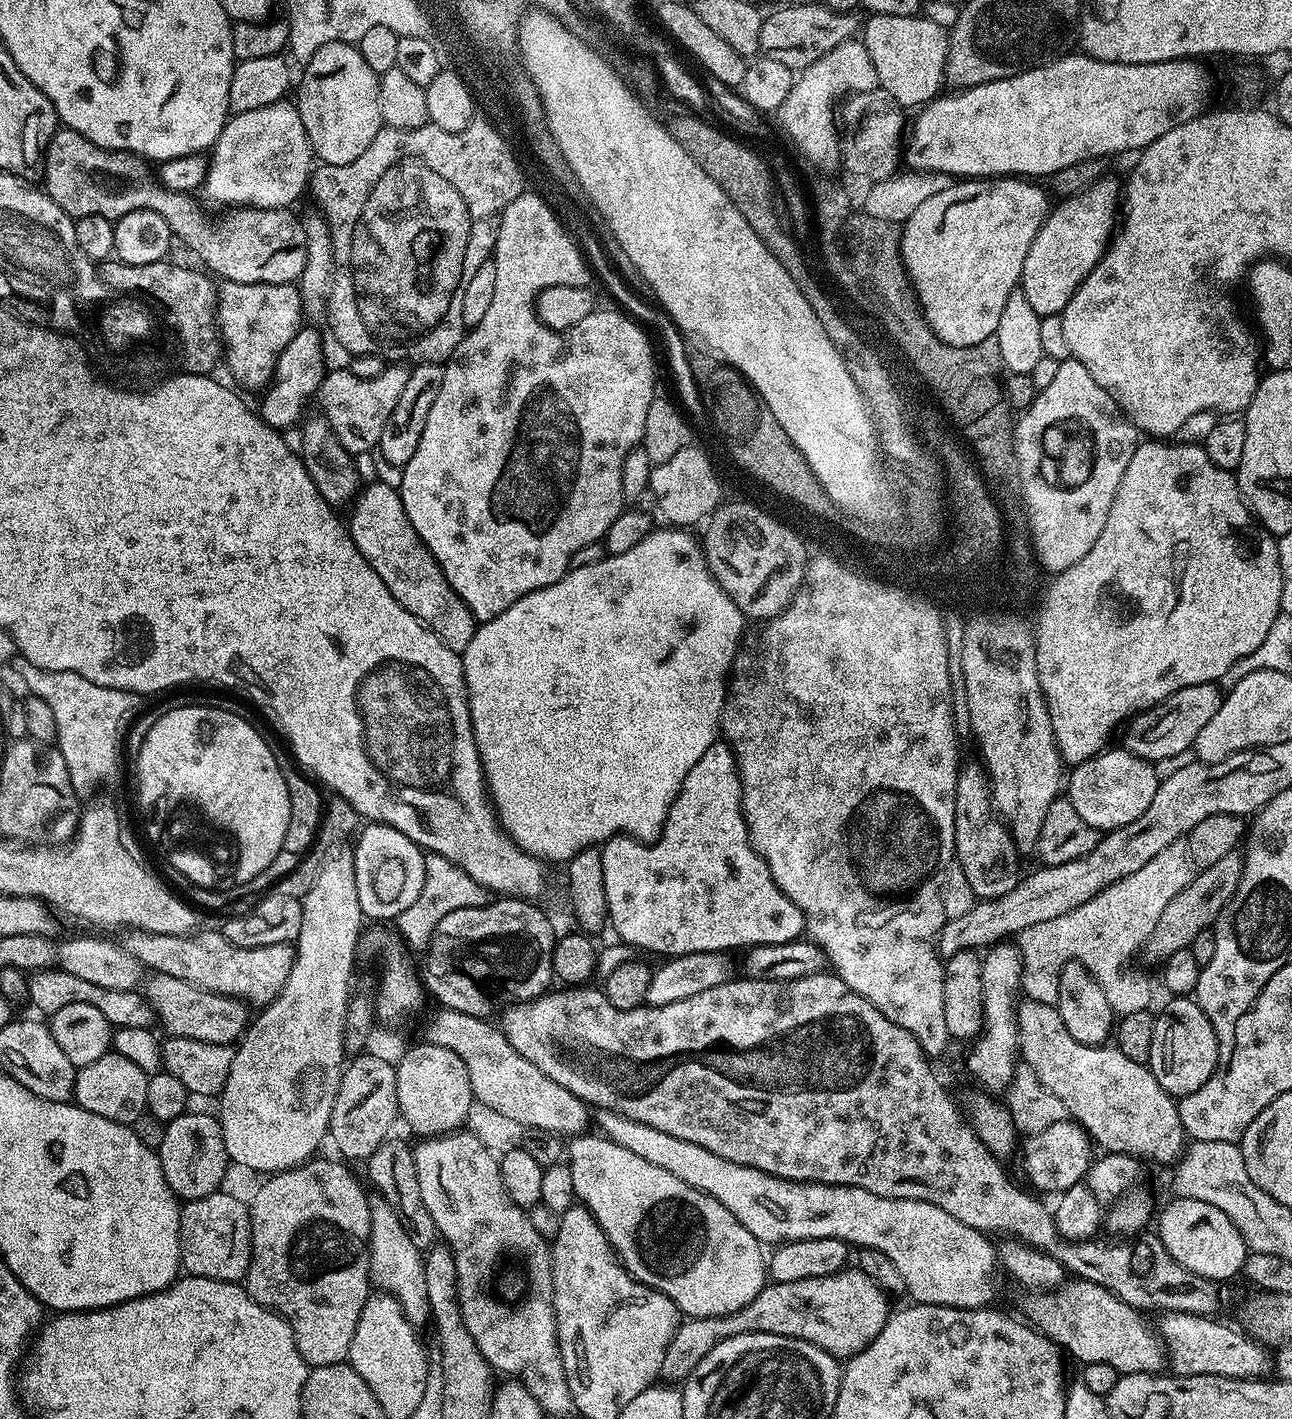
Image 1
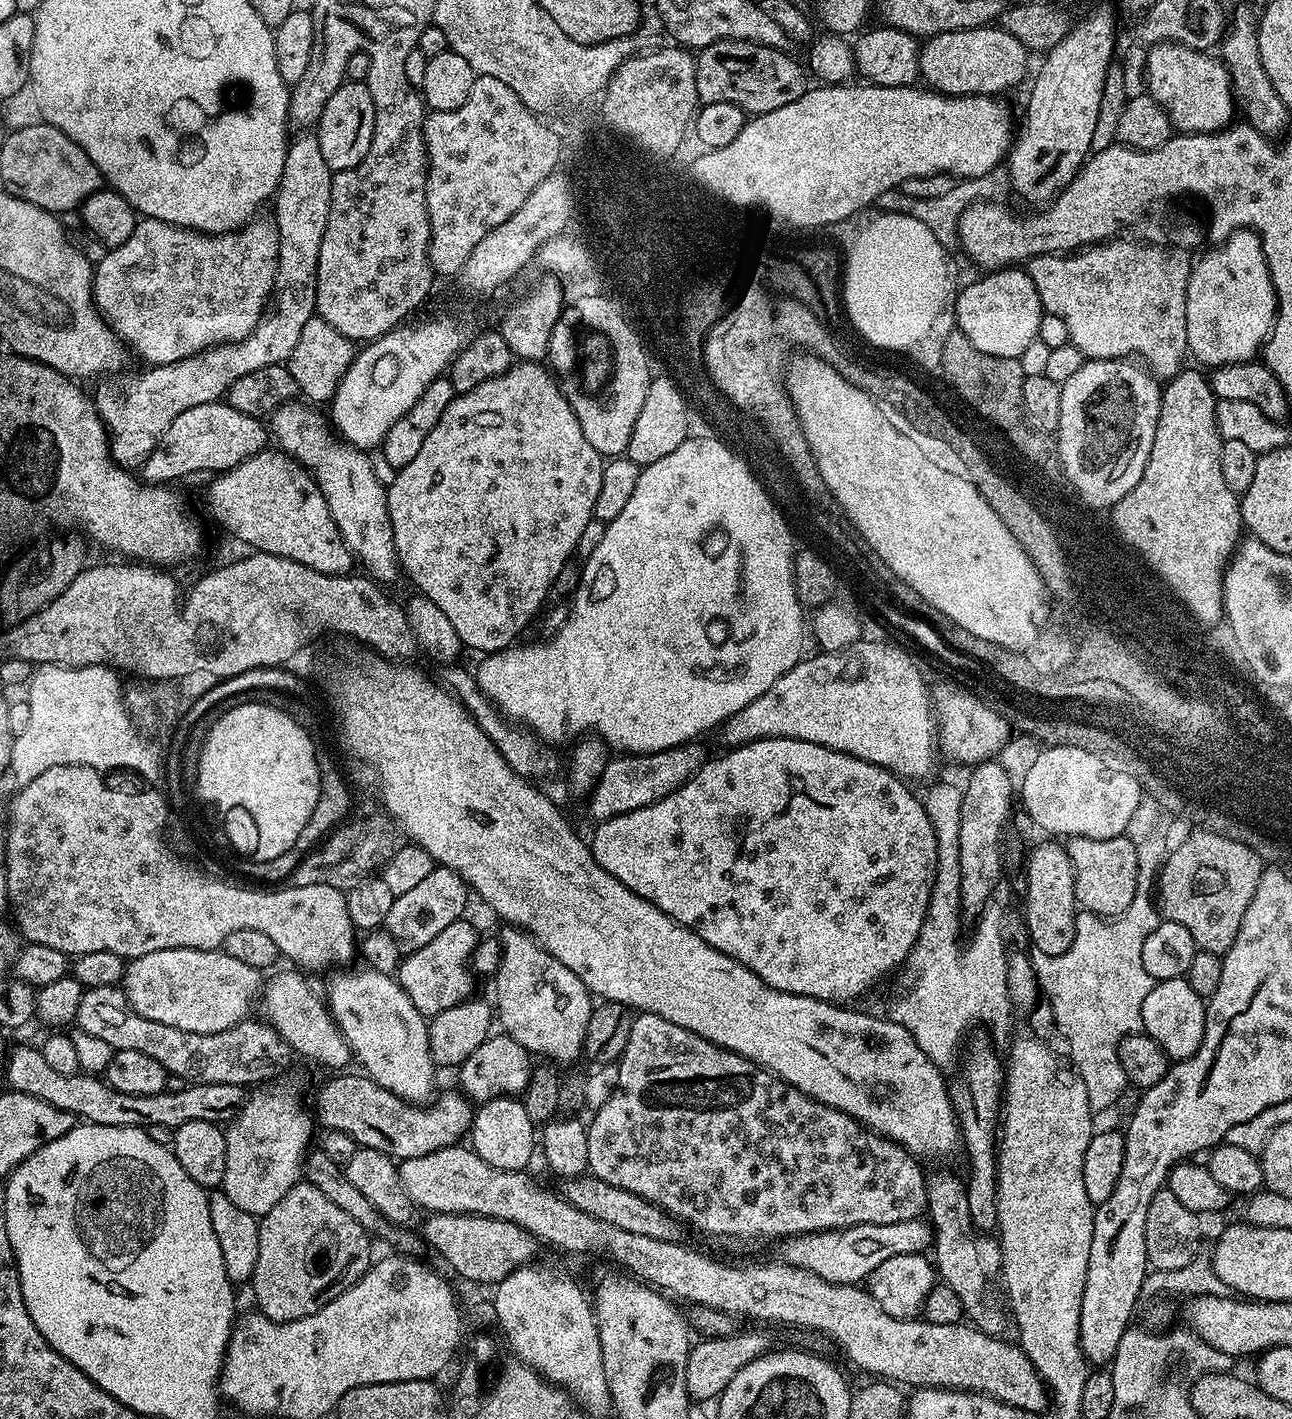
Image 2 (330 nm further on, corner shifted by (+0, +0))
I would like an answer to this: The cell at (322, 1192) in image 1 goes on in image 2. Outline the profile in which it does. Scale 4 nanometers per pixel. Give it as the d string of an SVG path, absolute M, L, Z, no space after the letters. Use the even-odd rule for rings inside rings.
M297 1181L268 1213L259 1217L259 1221L258 1262L254 1265L250 1289L256 1295L258 1311L279 1324L294 1322L322 1310L322 1306L338 1298L342 1290L354 1286L374 1263L370 1234L308 1181Z

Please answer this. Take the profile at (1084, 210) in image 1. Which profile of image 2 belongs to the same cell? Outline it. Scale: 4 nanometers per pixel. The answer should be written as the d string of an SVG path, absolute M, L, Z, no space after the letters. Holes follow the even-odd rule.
M1009 266L999 270L989 271L981 280L968 284L957 291L954 296L954 324L962 335L984 354L998 358L1019 358L1022 350L1030 346L1030 342L1040 334L1040 323L1046 315L1042 302L1038 298L1038 290L1028 277L1027 271L1020 266Z

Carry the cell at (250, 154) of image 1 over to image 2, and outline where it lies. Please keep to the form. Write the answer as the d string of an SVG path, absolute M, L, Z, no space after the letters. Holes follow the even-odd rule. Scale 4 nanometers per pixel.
M141 219L134 234L122 246L109 248L106 258L95 265L92 293L101 316L125 345L136 347L148 366L174 364L208 348L246 339L266 311L279 268L279 231L271 219L260 219L235 232L215 234L180 228L165 220Z

